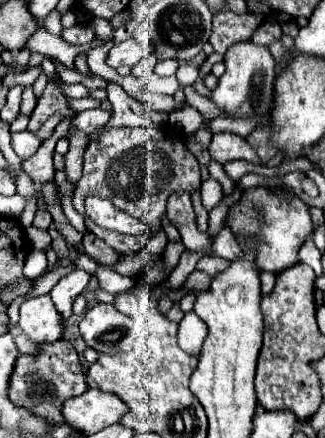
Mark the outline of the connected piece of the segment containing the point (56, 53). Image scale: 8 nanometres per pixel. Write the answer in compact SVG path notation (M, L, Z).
M44 26L40 28L40 32L36 32L36 36L30 38L30 44L26 44L26 50L30 50L32 54L34 52L40 52L44 56L50 56L50 58L56 58L60 60L62 64L66 66L72 66L74 64L74 58L80 54L80 52L86 52L89 49L102 46L110 39L102 40L93 40L89 44L82 46L74 46L68 44L66 40L62 40L60 36L54 36L50 34L48 30L44 30Z

